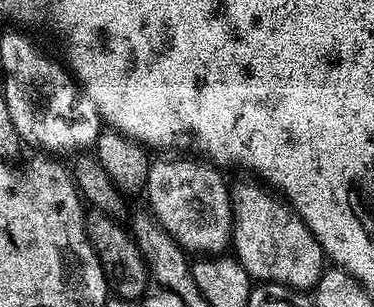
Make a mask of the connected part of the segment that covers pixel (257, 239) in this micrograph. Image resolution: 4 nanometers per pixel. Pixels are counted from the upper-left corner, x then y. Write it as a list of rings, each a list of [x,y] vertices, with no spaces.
[[[250,182],[254,183],[230,187],[230,208],[234,218],[232,251],[238,263],[244,265],[251,280],[258,283],[279,283],[298,291],[312,289],[324,270],[322,247],[289,203],[271,193],[261,182]]]

